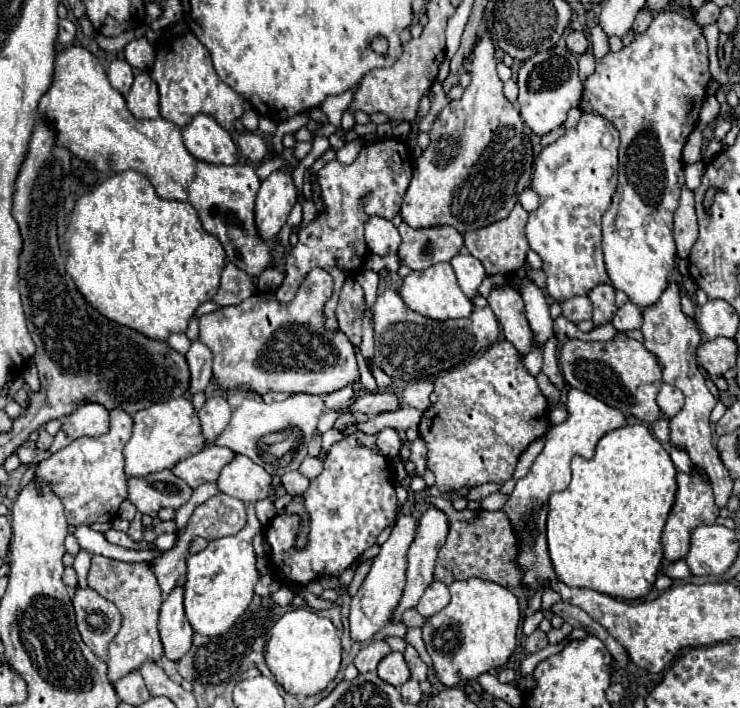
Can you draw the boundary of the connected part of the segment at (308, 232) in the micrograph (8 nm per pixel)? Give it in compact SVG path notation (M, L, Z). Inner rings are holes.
M382 139L366 145L352 165L328 161L318 171L318 185L324 211L308 227L300 229L296 247L292 247L286 255L286 277L282 287L276 291L276 299L280 303L288 303L290 299L294 299L298 285L310 269L326 269L334 277L334 293L326 301L326 329L338 331L334 311L340 289L348 277L356 277L364 269L362 265L368 257L368 245L364 241L364 223L374 215L392 219L400 211L400 203L410 179L412 155L408 147L398 139Z

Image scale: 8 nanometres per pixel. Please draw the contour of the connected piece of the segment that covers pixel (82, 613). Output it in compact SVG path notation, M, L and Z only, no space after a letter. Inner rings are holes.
M78 587L72 603L76 611L76 625L84 643L94 651L96 657L106 659L108 643L114 639L122 623L118 607L90 587Z

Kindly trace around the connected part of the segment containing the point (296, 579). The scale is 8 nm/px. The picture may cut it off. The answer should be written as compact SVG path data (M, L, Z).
M354 433L348 439L332 445L324 471L310 481L304 493L304 503L310 513L310 539L304 549L296 549L298 517L278 515L270 521L264 535L272 545L272 565L278 577L290 581L290 585L308 585L320 575L340 575L350 567L358 555L370 549L380 531L392 525L396 519L396 491L394 477L388 461L376 451L376 435Z

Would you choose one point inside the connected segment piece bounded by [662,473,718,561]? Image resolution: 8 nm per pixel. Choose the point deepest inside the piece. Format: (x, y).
(694, 504)

